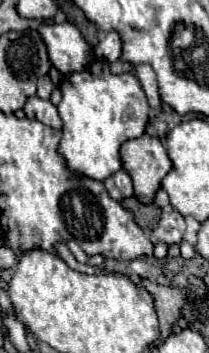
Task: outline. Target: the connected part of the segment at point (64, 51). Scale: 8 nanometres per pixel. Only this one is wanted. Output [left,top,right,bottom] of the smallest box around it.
[39,23,87,75]

